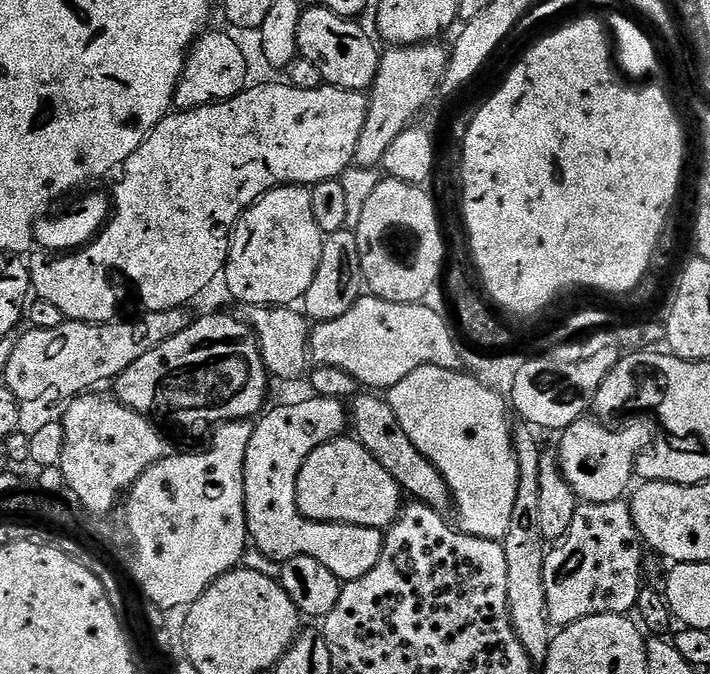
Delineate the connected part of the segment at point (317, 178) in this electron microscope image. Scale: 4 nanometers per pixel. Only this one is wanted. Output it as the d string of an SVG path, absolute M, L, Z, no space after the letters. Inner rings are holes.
M281 82L281 84L260 84L257 88L245 87L233 100L223 100L220 104L207 104L201 108L189 108L187 110L176 110L160 119L158 126L126 158L126 162L119 169L120 181L116 184L116 196L114 194L114 211L110 219L104 225L102 231L91 243L85 244L79 250L71 254L60 254L57 260L47 260L45 253L40 250L33 251L27 261L28 270L32 274L31 291L37 297L46 302L51 302L58 309L64 309L65 320L77 320L83 324L110 324L117 319L116 307L120 304L120 296L112 285L112 275L121 272L130 283L136 287L140 295L141 309L144 312L165 312L191 305L191 300L199 292L204 292L215 280L221 279L224 265L228 263L228 251L232 245L232 231L236 228L241 216L248 211L252 205L257 204L270 190L284 188L287 184L298 184L311 186L318 182L326 182L343 177L344 171L353 167L356 158L356 147L358 138L362 135L362 126L366 126L366 114L368 113L369 97L363 92L351 92L341 88L329 88L321 86L314 90L302 90L295 88L292 84Z

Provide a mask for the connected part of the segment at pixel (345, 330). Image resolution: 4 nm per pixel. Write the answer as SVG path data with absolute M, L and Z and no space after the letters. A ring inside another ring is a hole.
M371 294L361 295L350 310L346 310L346 314L342 314L342 318L334 318L333 320L325 320L317 323L310 332L310 356L317 365L325 364L326 366L338 366L338 370L346 370L346 374L350 374L355 378L357 385L366 387L368 390L387 390L395 386L398 382L402 382L402 378L406 378L406 374L414 374L414 370L418 370L422 366L438 366L445 368L451 372L457 371L461 367L460 364L460 348L456 345L456 340L452 337L452 328L435 312L432 308L427 308L427 303L419 304L399 304L398 302L386 302L382 298Z

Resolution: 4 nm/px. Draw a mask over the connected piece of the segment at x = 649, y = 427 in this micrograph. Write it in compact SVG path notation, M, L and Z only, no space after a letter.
M581 418L569 428L563 429L559 437L561 438L560 448L558 447L560 469L564 475L564 481L574 490L577 501L585 504L614 502L621 499L633 487L636 459L652 447L654 424L651 419L636 418L633 419L636 421L629 428L615 432L614 429L607 428L604 425L607 423L599 419L588 419Z

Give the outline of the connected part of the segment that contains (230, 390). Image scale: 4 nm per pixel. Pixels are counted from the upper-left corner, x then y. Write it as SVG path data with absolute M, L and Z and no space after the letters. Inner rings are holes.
M204 316L201 320L200 317L193 319L192 325L186 330L182 330L182 334L174 334L174 338L162 342L162 346L142 354L142 358L138 358L138 362L134 362L134 366L122 370L122 374L116 377L114 381L114 387L116 387L114 395L130 410L142 414L147 420L151 420L153 424L161 429L167 430L169 428L170 431L181 432L184 436L200 436L203 432L209 431L208 433L211 433L213 429L222 424L230 424L235 420L252 420L259 417L269 403L269 401L267 402L268 383L270 383L268 368L265 366L260 353L260 341L257 340L254 329L243 319L235 320L232 316Z

